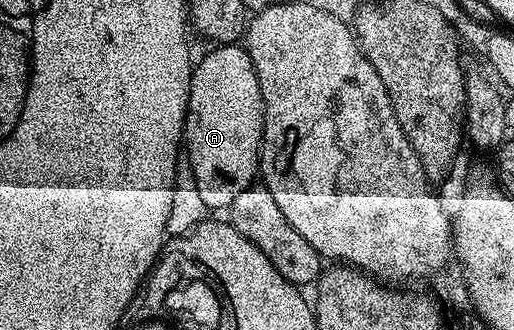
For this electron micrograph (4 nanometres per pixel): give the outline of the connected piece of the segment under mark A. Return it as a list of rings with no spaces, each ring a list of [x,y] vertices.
[[[241,43],[219,44],[202,61],[193,65],[190,73],[190,97],[186,107],[184,129],[184,155],[190,159],[192,174],[196,178],[196,190],[204,198],[207,209],[229,209],[240,190],[251,187],[260,172],[262,146],[262,95],[254,63]]]

